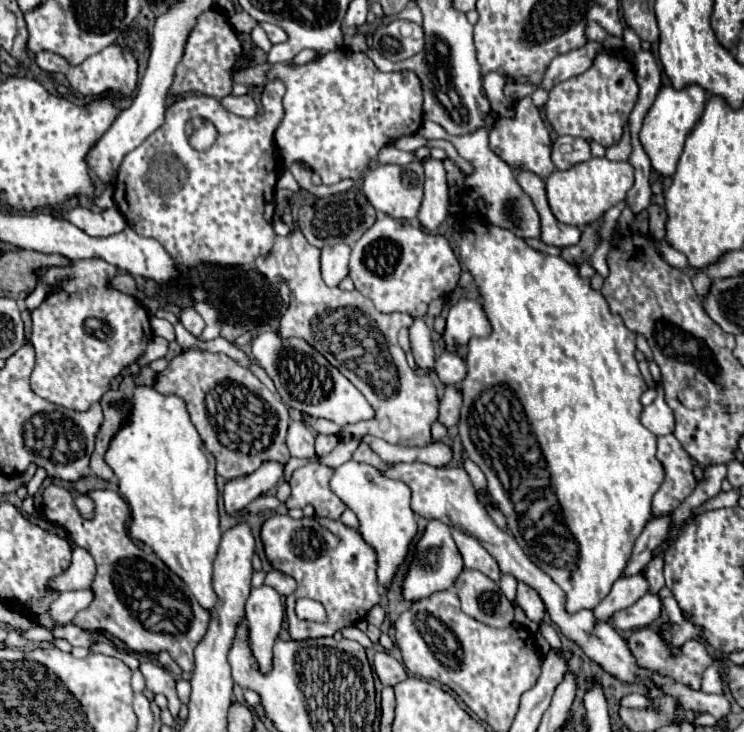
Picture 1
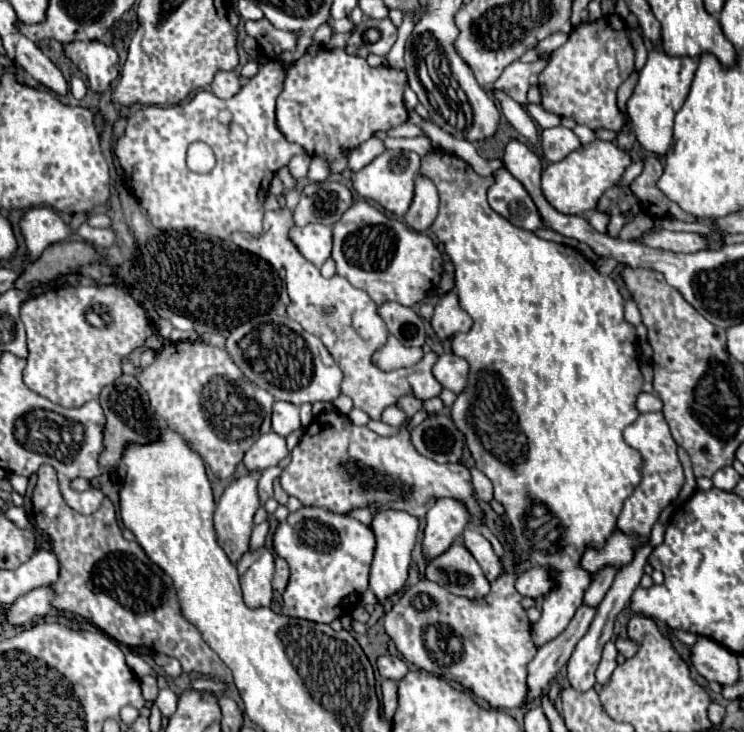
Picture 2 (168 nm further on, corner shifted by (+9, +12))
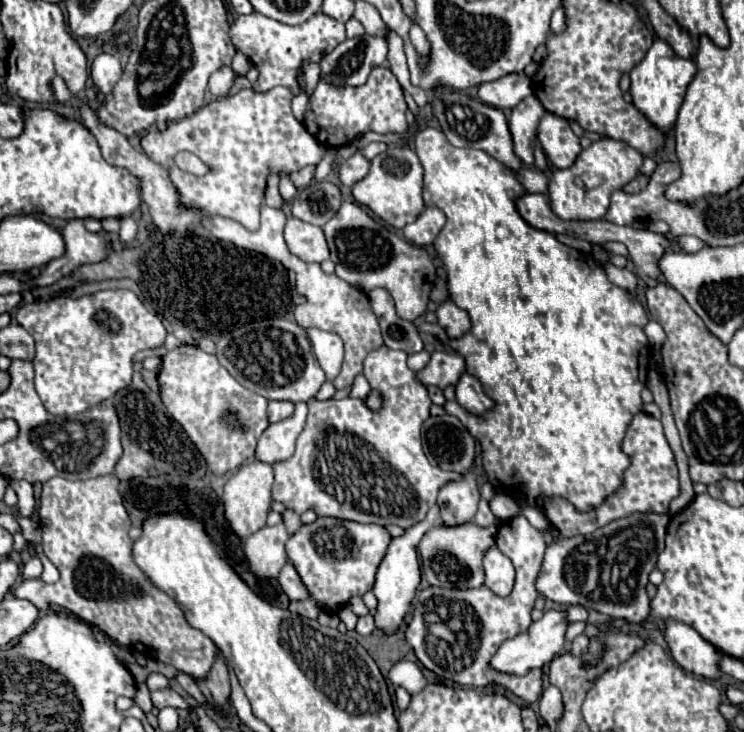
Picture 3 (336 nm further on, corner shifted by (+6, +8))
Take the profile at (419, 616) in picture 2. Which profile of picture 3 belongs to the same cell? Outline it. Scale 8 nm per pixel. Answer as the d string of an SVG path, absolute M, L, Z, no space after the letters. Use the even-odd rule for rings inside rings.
M517 516L505 520L497 532L497 548L511 558L517 578L513 592L505 598L489 592L487 586L469 588L469 590L447 590L429 586L421 590L413 602L413 620L407 626L407 642L413 646L419 662L435 672L441 678L455 680L461 686L483 688L491 682L511 690L527 704L535 702L541 694L541 670L531 670L527 676L505 676L495 672L489 666L489 660L497 652L497 648L507 640L521 632L525 632L531 624L533 602L539 592L535 588L535 580L539 576L539 568L545 554L545 538L533 528L525 516Z

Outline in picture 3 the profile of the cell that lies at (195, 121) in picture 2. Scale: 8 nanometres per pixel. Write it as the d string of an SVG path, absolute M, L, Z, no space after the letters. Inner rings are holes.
M277 86L265 94L241 90L225 100L211 102L165 130L143 134L141 144L145 154L171 170L171 180L179 190L181 202L195 206L205 214L217 214L243 224L247 230L259 228L259 206L265 194L269 172L295 172L303 166L317 164L325 148L299 124L291 112L293 94ZM179 150L193 152L209 166L209 172L195 176L175 166L173 156Z

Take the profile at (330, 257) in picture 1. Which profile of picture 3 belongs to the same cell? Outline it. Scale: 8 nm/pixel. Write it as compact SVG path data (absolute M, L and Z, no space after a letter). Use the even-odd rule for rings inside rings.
M289 218L285 226L285 242L289 250L305 262L323 262L329 258L329 248L319 226Z

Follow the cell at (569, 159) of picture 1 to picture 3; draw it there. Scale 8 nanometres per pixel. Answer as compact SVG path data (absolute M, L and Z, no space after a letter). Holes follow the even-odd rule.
M547 112L541 118L537 138L539 138L549 162L557 168L569 168L575 162L577 154L581 152L579 138L569 128L569 122L551 112Z

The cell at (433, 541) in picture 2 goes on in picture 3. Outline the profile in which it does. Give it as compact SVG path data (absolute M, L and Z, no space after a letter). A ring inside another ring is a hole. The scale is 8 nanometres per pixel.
M475 464L463 474L459 482L447 482L439 490L437 504L441 506L441 520L447 526L467 524L473 520L479 504L479 486Z

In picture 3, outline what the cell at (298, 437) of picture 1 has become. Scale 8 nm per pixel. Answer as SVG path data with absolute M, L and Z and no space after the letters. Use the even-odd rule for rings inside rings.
M271 400L269 402L269 408L267 408L267 414L269 414L269 422L279 422L279 420L285 420L293 414L293 402L287 402L287 400Z

